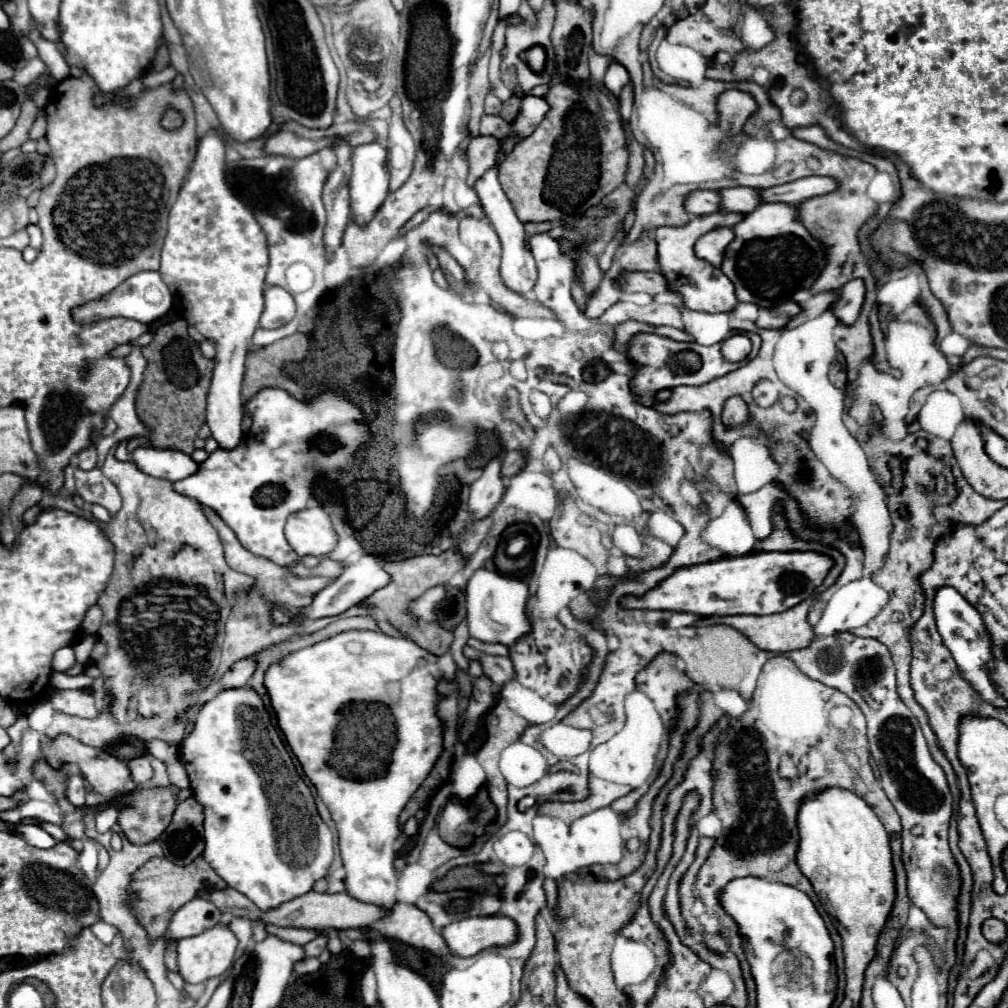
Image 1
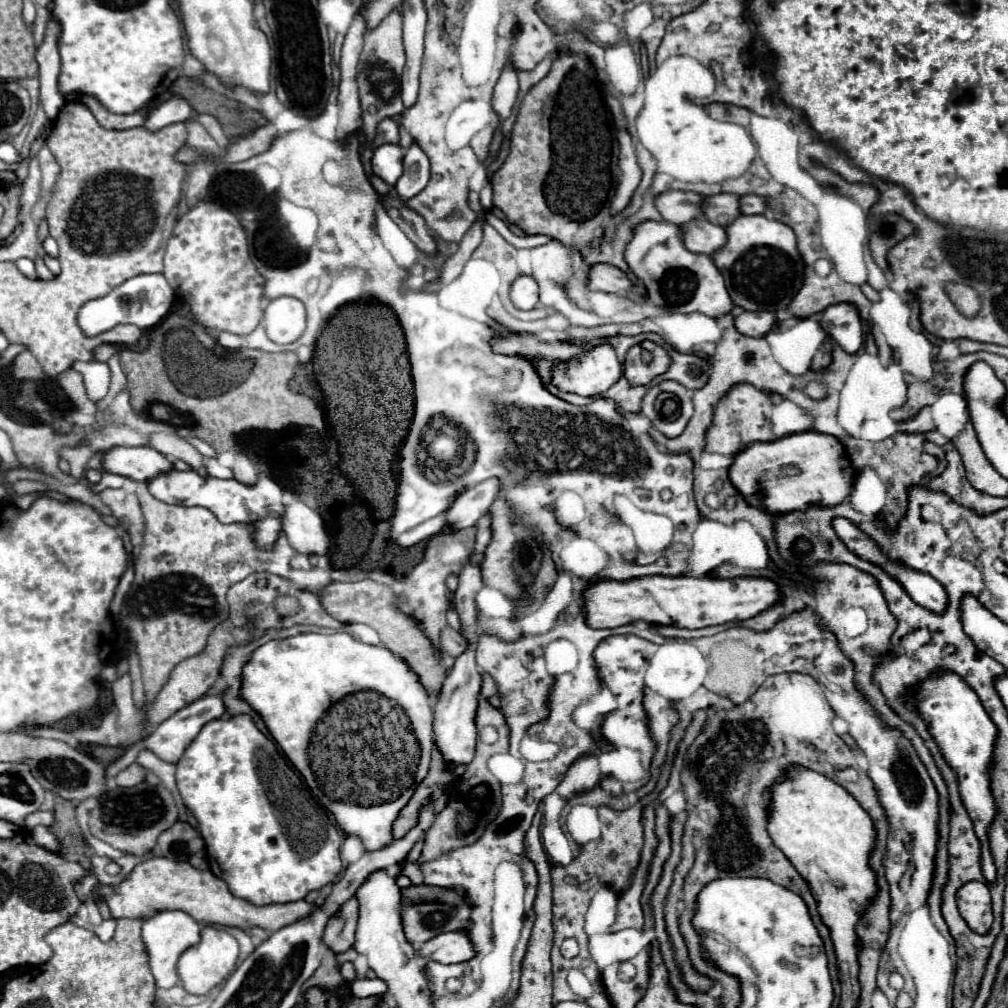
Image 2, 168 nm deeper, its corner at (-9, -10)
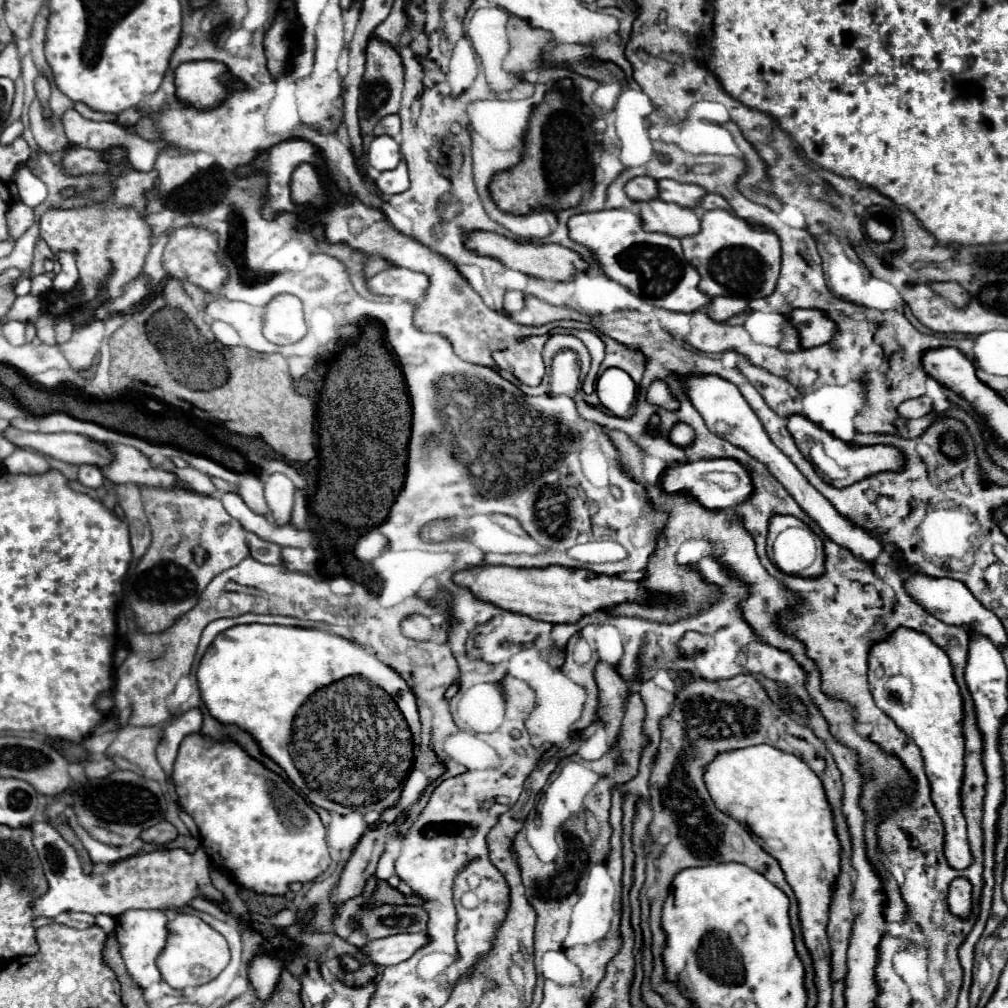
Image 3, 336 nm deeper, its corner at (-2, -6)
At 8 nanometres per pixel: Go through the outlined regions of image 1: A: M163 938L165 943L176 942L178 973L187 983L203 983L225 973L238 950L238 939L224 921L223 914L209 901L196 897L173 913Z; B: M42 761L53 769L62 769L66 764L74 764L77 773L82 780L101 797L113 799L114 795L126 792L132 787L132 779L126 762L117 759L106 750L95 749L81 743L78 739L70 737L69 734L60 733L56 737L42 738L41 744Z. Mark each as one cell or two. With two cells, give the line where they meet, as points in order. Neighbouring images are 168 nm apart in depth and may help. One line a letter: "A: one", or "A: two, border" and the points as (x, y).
A: two, border (223, 921), (219, 921), (193, 936), (186, 936), (176, 942)
B: one

